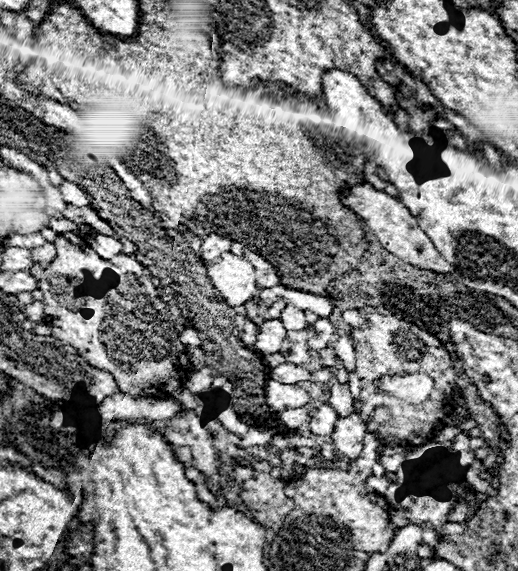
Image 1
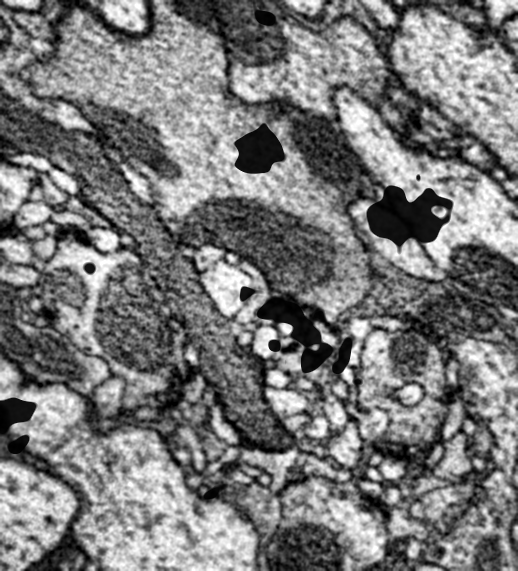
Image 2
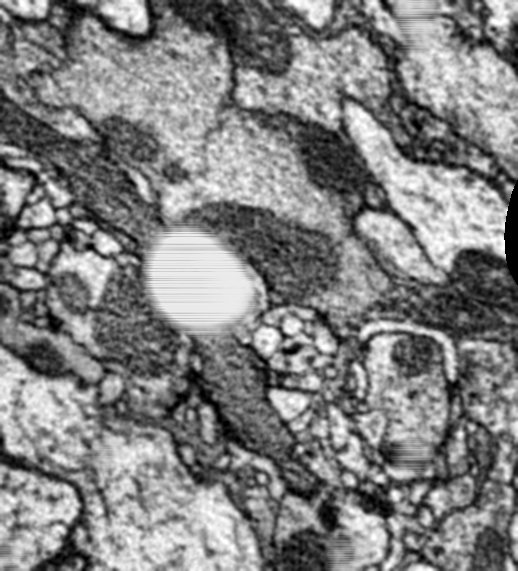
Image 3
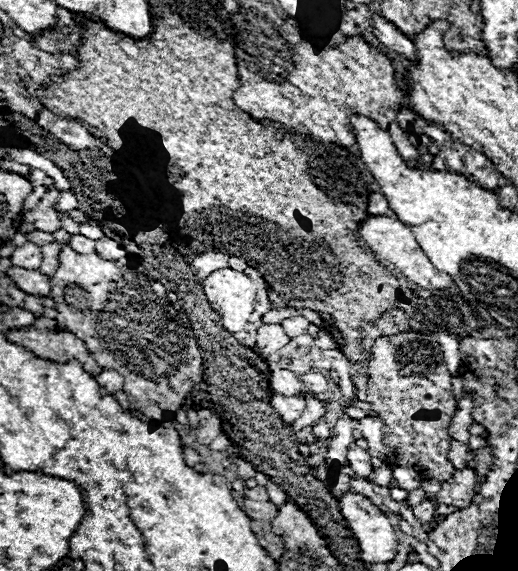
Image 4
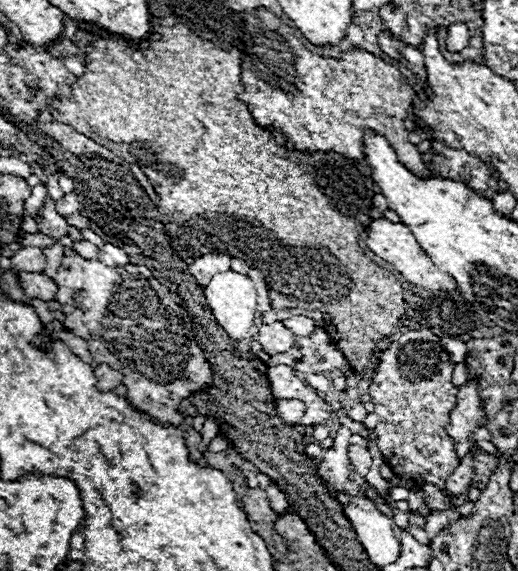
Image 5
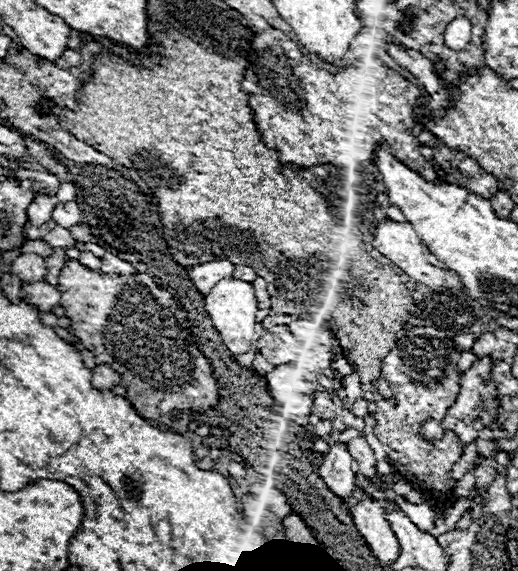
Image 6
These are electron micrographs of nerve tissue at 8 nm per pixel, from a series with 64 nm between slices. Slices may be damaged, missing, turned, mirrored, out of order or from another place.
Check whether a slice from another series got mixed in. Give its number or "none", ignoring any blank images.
none

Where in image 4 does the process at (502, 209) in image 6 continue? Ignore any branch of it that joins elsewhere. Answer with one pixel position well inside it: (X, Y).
(509, 197)

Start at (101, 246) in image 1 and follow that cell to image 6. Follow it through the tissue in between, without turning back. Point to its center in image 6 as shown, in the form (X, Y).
(111, 263)

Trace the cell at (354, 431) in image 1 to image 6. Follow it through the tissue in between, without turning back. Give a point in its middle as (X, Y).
(360, 451)

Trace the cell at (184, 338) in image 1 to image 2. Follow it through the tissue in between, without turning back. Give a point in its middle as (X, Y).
(191, 355)

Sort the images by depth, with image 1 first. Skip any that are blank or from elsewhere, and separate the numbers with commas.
1, 2, 3, 4, 5, 6

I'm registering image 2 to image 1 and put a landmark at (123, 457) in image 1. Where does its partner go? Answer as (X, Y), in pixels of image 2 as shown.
(116, 463)

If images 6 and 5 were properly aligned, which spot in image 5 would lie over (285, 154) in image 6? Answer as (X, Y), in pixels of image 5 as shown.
(286, 149)

